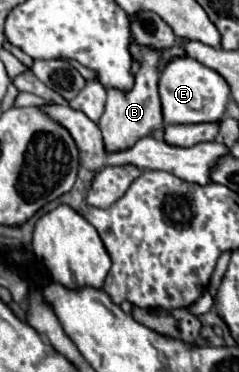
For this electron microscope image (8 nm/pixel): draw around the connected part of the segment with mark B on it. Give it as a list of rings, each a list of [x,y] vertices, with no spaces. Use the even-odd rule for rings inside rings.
[[[130,39],[130,51],[132,59],[138,61],[140,69],[134,77],[132,91],[116,91],[116,87],[108,89],[108,101],[106,109],[98,121],[104,143],[108,151],[122,151],[132,147],[140,137],[152,135],[162,139],[164,137],[164,119],[160,109],[160,97],[158,97],[158,61],[164,57],[164,51],[152,51],[152,47],[140,47],[134,39]]]

